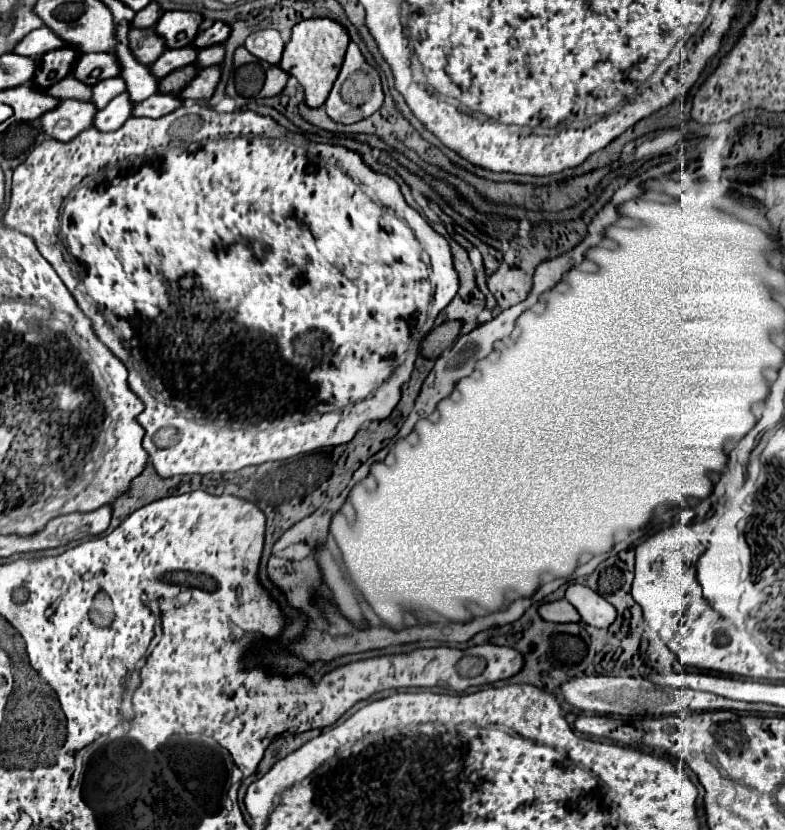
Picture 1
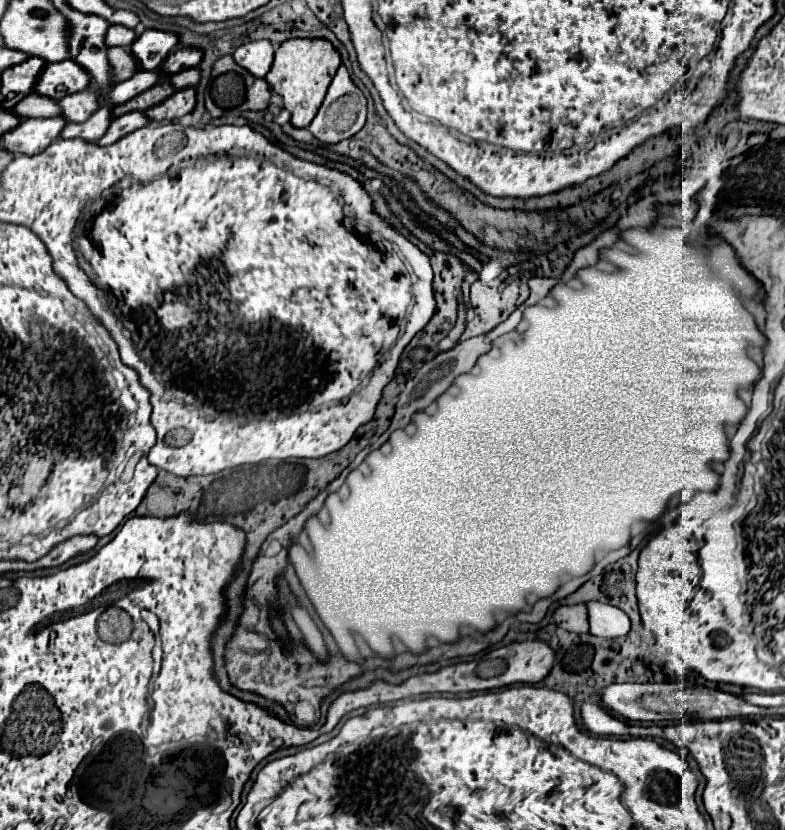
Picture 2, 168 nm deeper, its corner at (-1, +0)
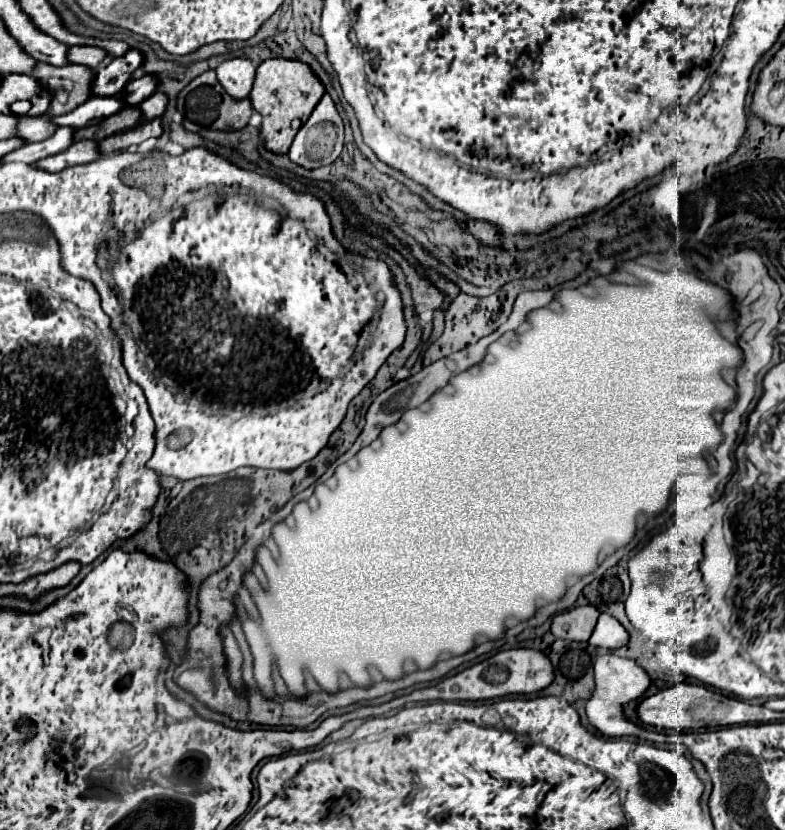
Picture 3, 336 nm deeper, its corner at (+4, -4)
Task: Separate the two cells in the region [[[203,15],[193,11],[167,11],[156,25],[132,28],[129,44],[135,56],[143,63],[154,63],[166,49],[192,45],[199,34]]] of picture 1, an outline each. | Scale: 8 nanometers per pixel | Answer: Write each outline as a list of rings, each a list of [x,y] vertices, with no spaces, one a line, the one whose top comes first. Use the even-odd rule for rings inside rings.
[[[173,10],[163,12],[154,27],[161,37],[165,37],[167,49],[176,49],[195,42],[203,20],[201,13]]]
[[[154,26],[132,28],[129,33],[129,44],[133,54],[143,63],[154,63],[167,49],[165,37],[161,37]]]

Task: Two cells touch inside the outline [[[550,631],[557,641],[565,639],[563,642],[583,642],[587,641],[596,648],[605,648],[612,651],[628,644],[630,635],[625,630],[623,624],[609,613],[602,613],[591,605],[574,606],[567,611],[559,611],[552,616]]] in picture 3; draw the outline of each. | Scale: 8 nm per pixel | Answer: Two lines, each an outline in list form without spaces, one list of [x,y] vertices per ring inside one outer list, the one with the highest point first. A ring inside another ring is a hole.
[[[591,605],[574,606],[567,611],[559,611],[552,616],[550,631],[557,641],[589,642],[593,628],[597,624],[600,611]]]
[[[600,612],[588,643],[596,648],[612,651],[627,645],[629,639],[630,635],[616,617]]]

